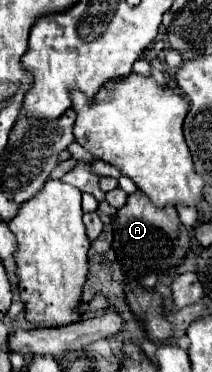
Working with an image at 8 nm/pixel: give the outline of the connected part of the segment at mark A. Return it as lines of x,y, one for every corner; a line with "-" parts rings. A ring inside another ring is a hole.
144,192
128,194
126,204
118,210
116,216
116,230
114,230
114,244
112,244
122,272
128,280
140,280
146,274
154,272
158,276
166,276
176,270
186,252
190,250
190,236
184,224
180,222
176,208
154,208

